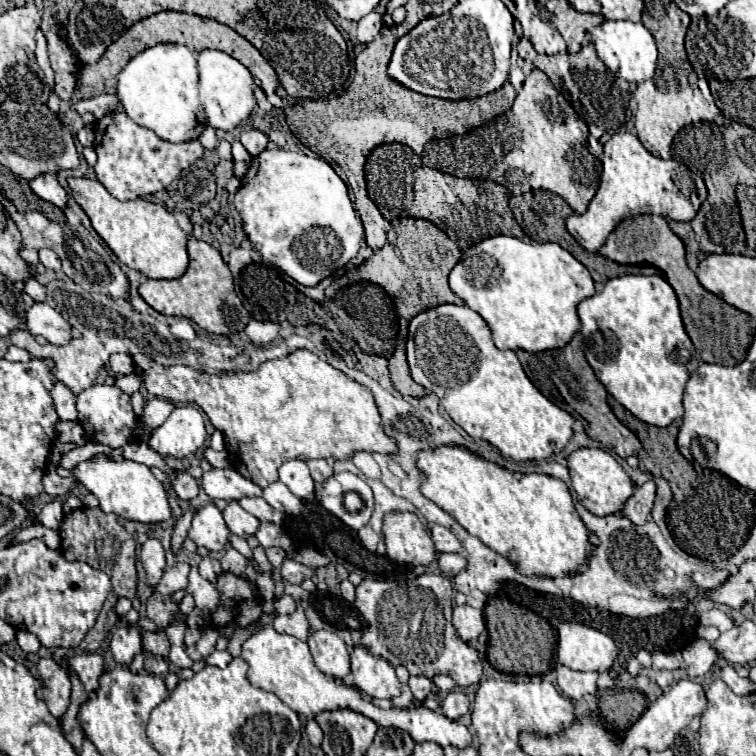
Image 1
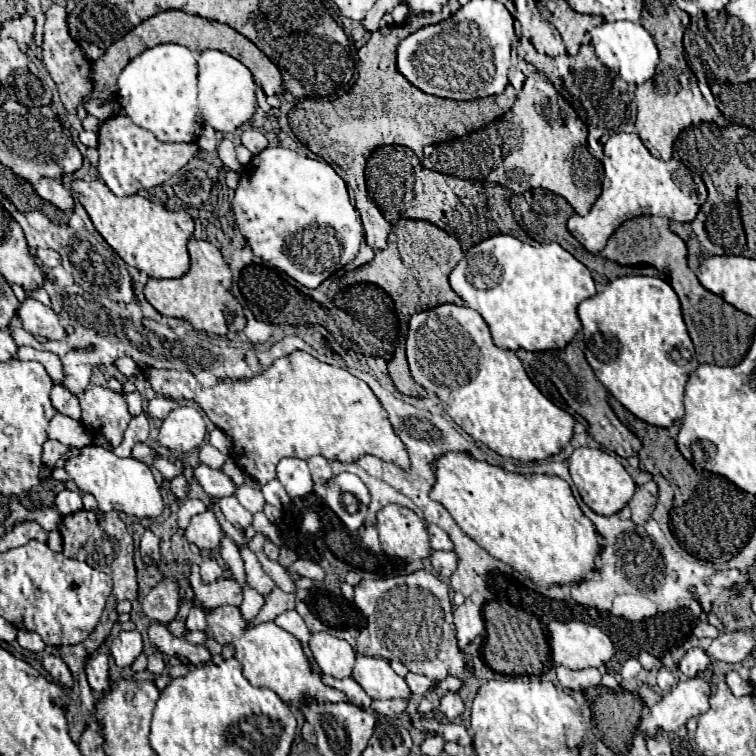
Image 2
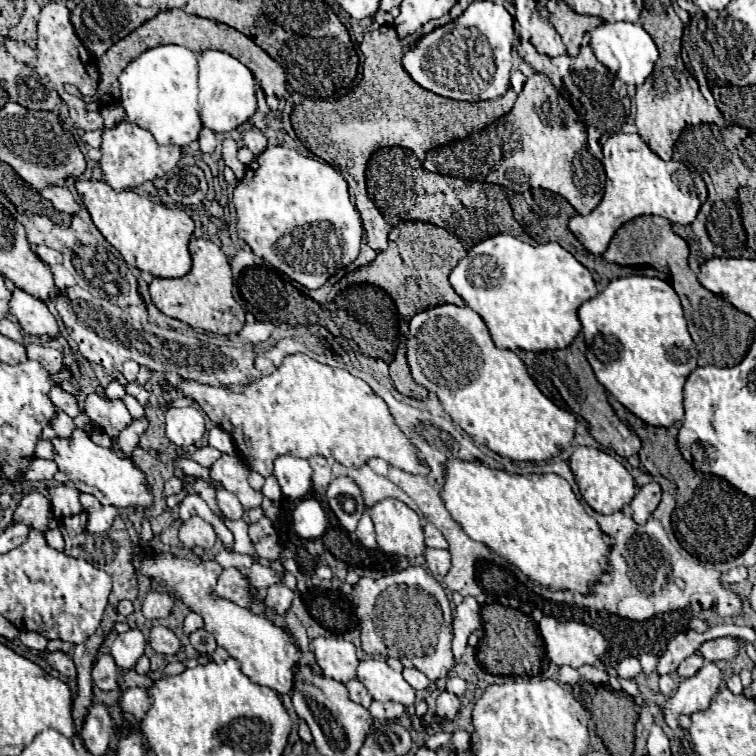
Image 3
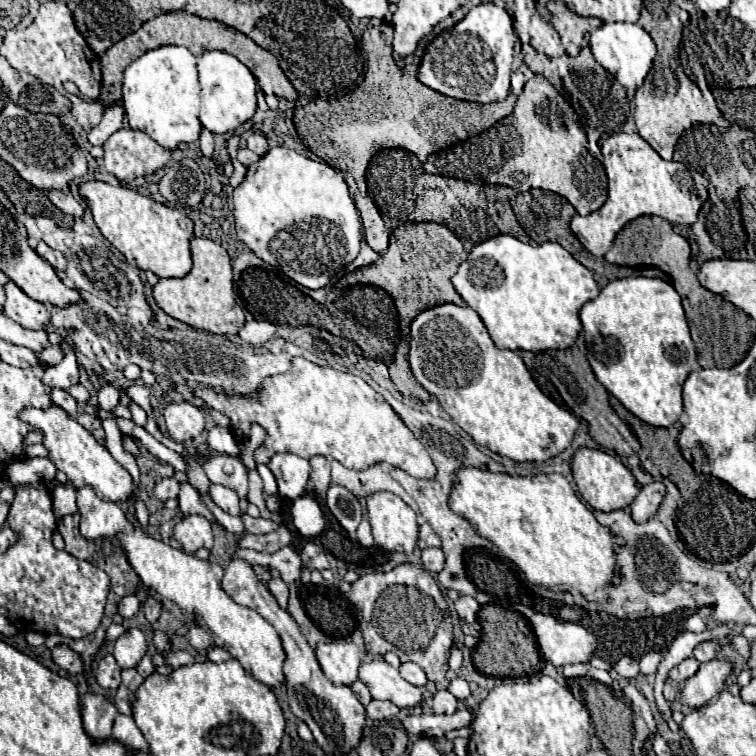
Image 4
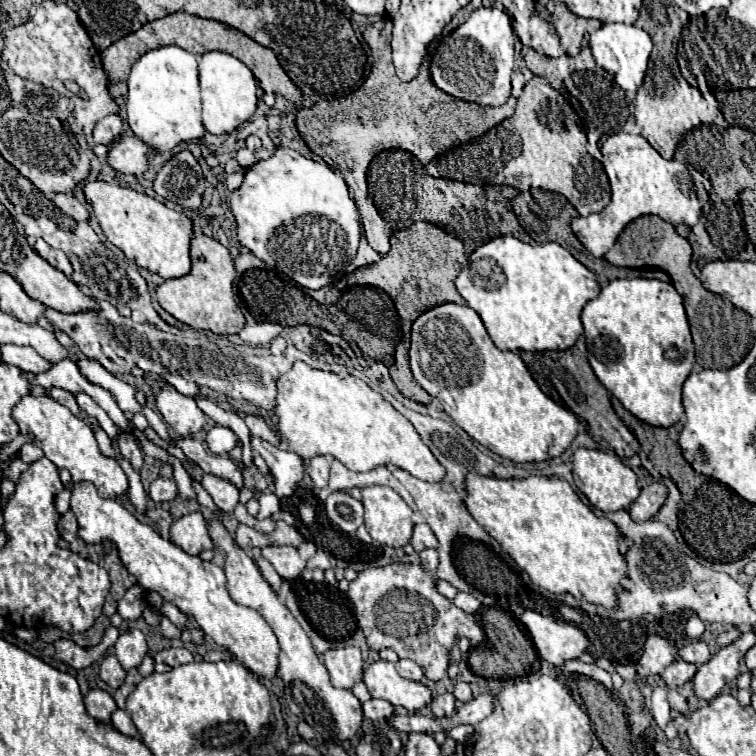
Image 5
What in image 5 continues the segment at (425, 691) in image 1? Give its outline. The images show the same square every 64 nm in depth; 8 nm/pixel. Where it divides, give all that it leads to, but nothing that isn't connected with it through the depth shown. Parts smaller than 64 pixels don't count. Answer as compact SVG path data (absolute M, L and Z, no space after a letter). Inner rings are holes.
M400 658L400 660L396 662L396 670L398 670L398 674L404 676L404 678L410 678L410 680L416 680L416 682L422 682L422 680L424 680L422 668L420 668L414 660Z

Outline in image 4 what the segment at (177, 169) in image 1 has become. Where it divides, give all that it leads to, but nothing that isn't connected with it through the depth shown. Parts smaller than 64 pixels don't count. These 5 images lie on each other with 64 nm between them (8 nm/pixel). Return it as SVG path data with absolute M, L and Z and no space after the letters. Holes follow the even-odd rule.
M122 128L112 134L104 148L104 168L120 182L146 176L170 160L170 150L158 146L148 134Z

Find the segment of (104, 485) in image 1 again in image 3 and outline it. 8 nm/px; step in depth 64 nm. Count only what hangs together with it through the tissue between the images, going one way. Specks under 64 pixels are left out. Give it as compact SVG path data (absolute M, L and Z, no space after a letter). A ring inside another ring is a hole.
M74 428L74 432L68 438L56 436L50 442L54 446L54 462L58 464L58 470L64 472L80 492L90 492L100 500L100 504L112 504L116 508L146 508L152 504L152 492L144 482L142 470L134 466L132 460L122 460L116 454L112 454L110 448L94 444L84 430Z

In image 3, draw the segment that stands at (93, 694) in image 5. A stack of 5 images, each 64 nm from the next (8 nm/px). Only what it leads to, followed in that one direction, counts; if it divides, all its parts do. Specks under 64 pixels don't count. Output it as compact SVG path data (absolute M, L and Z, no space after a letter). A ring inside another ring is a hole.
M94 702L88 708L88 716L86 716L86 720L82 724L82 732L80 732L86 748L92 754L108 752L112 734L114 734L114 720L112 720L108 708L104 704Z

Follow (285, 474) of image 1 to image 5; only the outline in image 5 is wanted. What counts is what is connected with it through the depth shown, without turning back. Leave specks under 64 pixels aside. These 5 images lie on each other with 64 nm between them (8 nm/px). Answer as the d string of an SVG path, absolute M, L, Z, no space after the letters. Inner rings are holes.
M250 436L250 444L252 444L252 450L266 460L270 472L274 474L276 496L279 499L292 496L298 488L298 482L304 476L304 460L300 456L296 456L294 452L278 450L270 442L256 438L256 436Z

